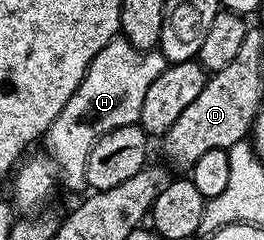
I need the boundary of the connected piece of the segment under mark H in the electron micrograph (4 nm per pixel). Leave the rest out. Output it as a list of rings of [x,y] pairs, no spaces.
[[[116,38],[110,40],[93,62],[89,62],[89,70],[85,70],[85,78],[81,78],[81,86],[71,92],[69,102],[65,102],[65,110],[57,114],[57,118],[47,128],[45,145],[47,144],[46,155],[52,164],[55,165],[58,175],[61,177],[61,184],[71,192],[79,192],[87,188],[85,178],[85,166],[89,162],[89,150],[93,150],[102,136],[109,134],[109,130],[117,130],[121,126],[138,124],[141,118],[141,106],[145,102],[145,93],[149,91],[149,86],[153,86],[157,74],[161,74],[167,69],[167,59],[158,50],[142,52],[137,50],[128,40]]]

